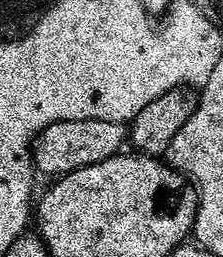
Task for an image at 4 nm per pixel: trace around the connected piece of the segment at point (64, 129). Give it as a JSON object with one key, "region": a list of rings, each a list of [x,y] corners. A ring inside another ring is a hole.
{"region":[[[107,119],[56,121],[47,126],[33,141],[33,168],[38,174],[70,173],[79,167],[87,167],[91,163],[103,163],[103,159],[111,159],[126,144],[126,141],[126,126],[119,121]]]}

